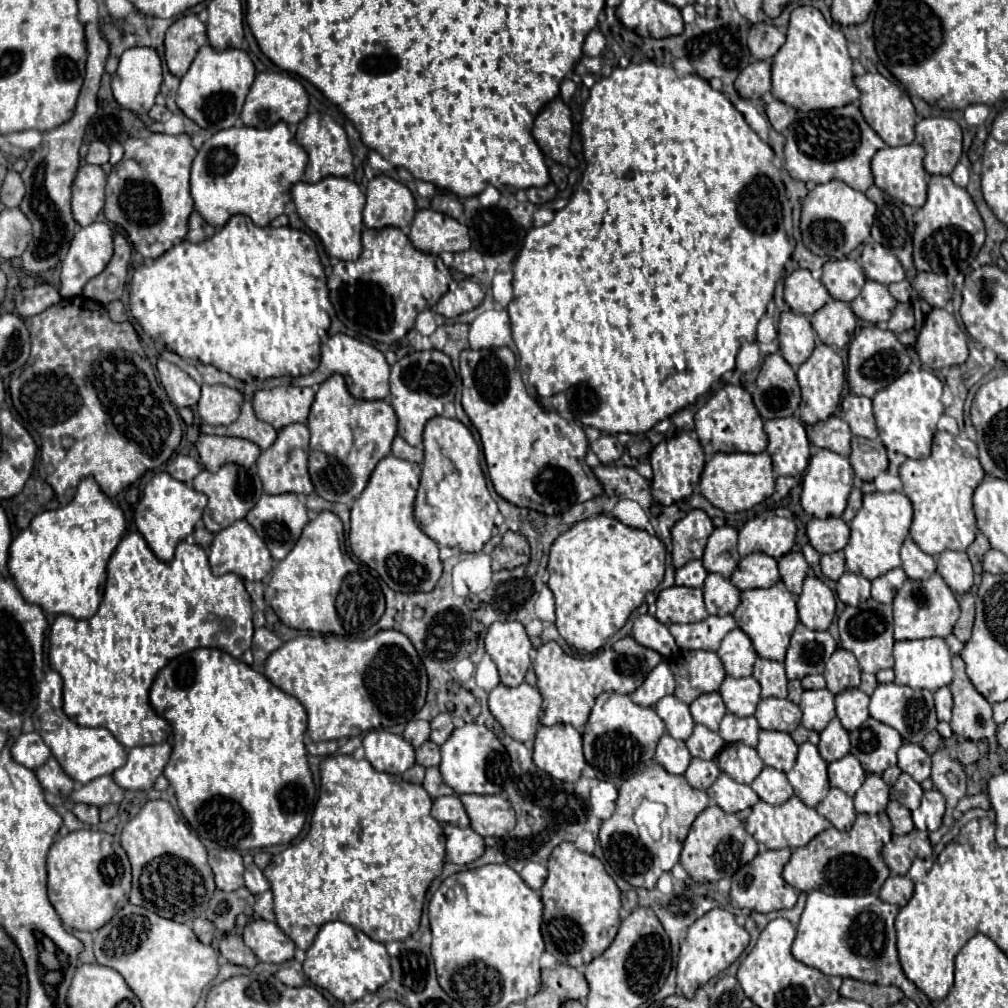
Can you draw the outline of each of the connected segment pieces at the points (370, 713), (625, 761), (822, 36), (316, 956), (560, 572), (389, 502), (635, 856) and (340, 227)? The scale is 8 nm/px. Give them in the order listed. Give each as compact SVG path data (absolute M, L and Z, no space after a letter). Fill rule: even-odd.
M382 629L370 639L342 639L336 635L294 637L266 661L266 677L294 695L308 713L312 741L364 735L372 729L406 725L424 707L428 673L412 641L396 631Z
M606 691L596 699L590 719L584 727L584 757L596 771L598 779L608 781L608 771L616 779L626 779L642 771L646 763L654 759L658 739L664 735L664 731L666 725L652 707L636 705L628 695Z
M802 5L790 15L786 43L772 57L772 95L798 111L836 109L840 105L858 103L860 91L854 87L846 37L832 29L816 7Z
M330 921L320 927L312 947L306 951L304 975L316 987L330 991L338 1001L350 1005L390 981L390 955L382 943L370 939L352 925Z
M610 515L578 521L562 533L548 557L548 587L556 599L556 627L580 654L595 653L624 627L646 593L664 579L664 543L644 529L634 529Z
M384 457L362 495L352 505L350 515L350 549L352 553L372 567L390 589L400 593L432 591L442 573L442 561L438 557L438 543L432 541L414 521L414 501L420 483L420 465Z
M658 763L650 765L640 775L634 775L622 783L614 815L608 821L604 821L600 827L600 845L602 845L606 861L630 885L654 889L658 877L662 873L670 871L680 861L682 841L688 835L688 829L694 823L696 815L700 811L704 811L706 807L708 807L708 795L704 791L690 787L684 775L672 775ZM650 795L654 795L654 799L658 799L658 801L668 803L668 811L662 821L662 837L658 841L654 841L654 839L642 841L640 833L636 829L636 823L634 823L636 801L648 799Z
M332 175L320 179L318 183L298 181L292 187L292 199L296 203L296 211L300 219L320 237L330 257L336 257L342 261L354 261L356 257L360 257L362 253L360 233L364 229L362 209L366 203L366 195L358 183L346 177L332 177Z

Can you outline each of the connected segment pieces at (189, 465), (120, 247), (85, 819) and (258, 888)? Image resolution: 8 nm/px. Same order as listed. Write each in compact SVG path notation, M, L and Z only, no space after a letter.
M178 455L178 457L168 465L168 473L170 473L174 479L186 483L186 485L192 485L192 479L200 473L200 469L202 469L200 463L198 463L196 459L192 459L190 455Z
M116 233L116 237L114 237L114 257L100 275L96 275L94 279L90 279L86 283L84 297L94 299L102 305L106 305L114 299L120 299L120 295L124 293L124 285L126 285L130 253L132 253L132 245L124 237L124 233Z
M76 803L74 805L74 815L82 821L82 823L86 823L86 825L92 825L92 827L96 827L98 825L98 813L100 813L100 809L96 807L96 805L80 805L80 803Z
M254 863L246 867L244 881L246 881L246 887L248 887L254 895L260 895L260 893L264 893L264 891L268 891L268 889L270 889L268 879L262 875L262 871L260 871Z

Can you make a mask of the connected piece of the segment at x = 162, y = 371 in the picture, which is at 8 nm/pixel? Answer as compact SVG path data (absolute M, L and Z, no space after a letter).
M158 359L156 369L160 375L160 383L164 385L170 401L176 407L192 407L198 403L200 385L188 373L184 373L178 365L164 359Z

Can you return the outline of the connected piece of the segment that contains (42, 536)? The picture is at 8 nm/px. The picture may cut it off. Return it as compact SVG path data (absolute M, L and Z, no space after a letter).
M84 477L74 499L60 509L36 515L28 529L24 529L10 545L10 575L28 603L40 605L46 613L72 615L76 619L90 619L102 601L106 583L106 565L116 545L120 545L126 531L124 511L100 489L94 477Z

